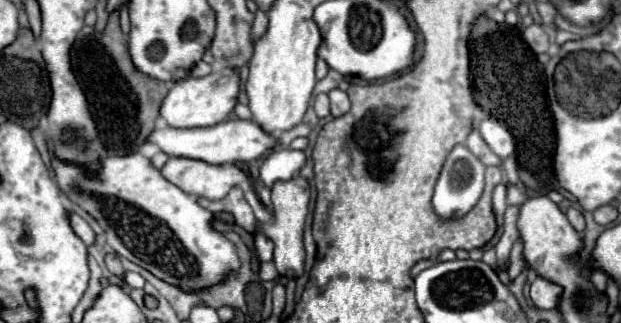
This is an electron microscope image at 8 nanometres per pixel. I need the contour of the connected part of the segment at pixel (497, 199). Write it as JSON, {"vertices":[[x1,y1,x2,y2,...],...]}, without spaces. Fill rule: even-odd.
{"vertices":[[498,185,494,191,494,213,498,225,502,225,502,217,506,211,506,185]]}

